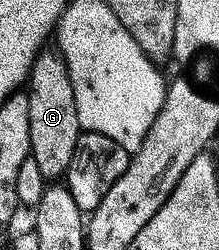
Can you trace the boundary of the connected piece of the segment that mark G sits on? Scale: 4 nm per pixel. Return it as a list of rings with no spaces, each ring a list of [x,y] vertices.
[[[46,51],[37,59],[29,76],[28,100],[32,156],[36,159],[45,181],[54,183],[67,176],[78,141],[84,133],[78,119],[77,98],[74,97],[68,67],[59,54]]]

